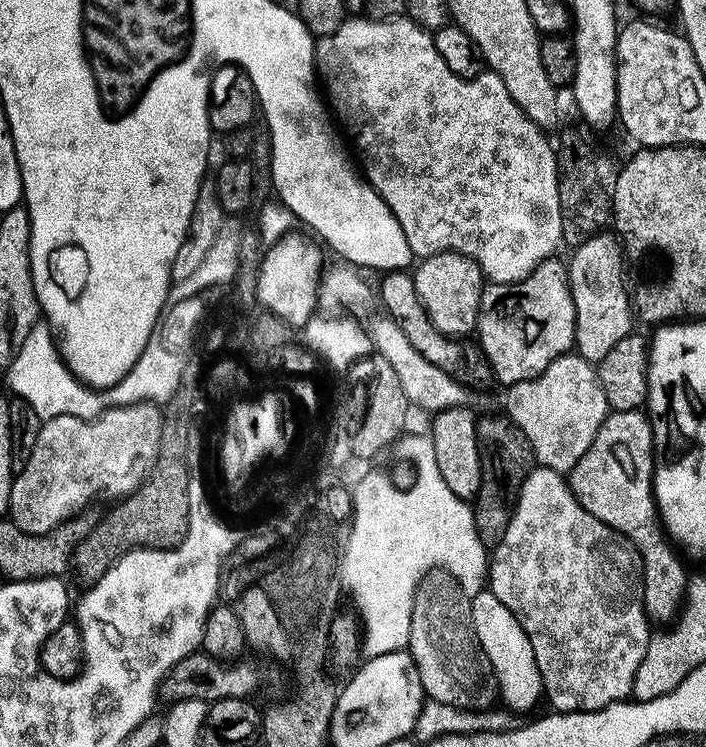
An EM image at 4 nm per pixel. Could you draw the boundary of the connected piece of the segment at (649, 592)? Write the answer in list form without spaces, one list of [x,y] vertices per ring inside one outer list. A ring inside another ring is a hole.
[[[609,411],[594,442],[590,442],[590,450],[578,458],[566,479],[572,497],[586,511],[635,546],[644,574],[646,614],[653,625],[668,626],[682,611],[690,572],[684,569],[680,561],[681,553],[677,545],[664,531],[664,521],[660,519],[660,509],[656,507],[656,496],[652,492],[652,475],[655,472],[656,443],[647,411]]]

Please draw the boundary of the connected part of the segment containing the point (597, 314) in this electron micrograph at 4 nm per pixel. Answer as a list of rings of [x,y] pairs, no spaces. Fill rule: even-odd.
[[[598,231],[595,236],[591,236],[588,241],[573,247],[570,254],[572,257],[567,257],[566,267],[568,269],[568,285],[570,286],[570,294],[574,298],[574,318],[576,319],[576,343],[574,345],[575,351],[581,356],[583,360],[591,360],[598,362],[602,358],[606,358],[606,354],[610,354],[610,350],[614,350],[614,346],[618,346],[618,342],[622,342],[622,338],[626,338],[633,331],[632,320],[634,321],[634,309],[630,299],[630,288],[626,283],[626,276],[624,280],[624,268],[626,272],[626,257],[621,241],[617,239],[611,231]]]

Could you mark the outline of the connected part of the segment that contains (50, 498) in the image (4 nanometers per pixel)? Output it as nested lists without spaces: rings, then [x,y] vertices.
[[[152,402],[131,404],[125,408],[108,408],[93,420],[55,416],[43,421],[38,430],[38,442],[34,442],[30,458],[26,458],[19,465],[14,490],[10,490],[10,519],[24,532],[42,536],[54,530],[64,520],[83,513],[84,507],[99,492],[116,496],[112,498],[125,498],[132,492],[137,492],[148,479],[148,474],[156,461],[163,421],[161,409]]]

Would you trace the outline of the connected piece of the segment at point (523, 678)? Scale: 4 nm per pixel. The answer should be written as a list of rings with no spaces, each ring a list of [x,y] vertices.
[[[480,590],[471,597],[472,621],[478,642],[492,664],[492,673],[496,676],[499,699],[504,700],[503,707],[513,713],[528,712],[544,696],[542,674],[538,674],[538,662],[534,662],[534,646],[526,638],[526,630],[518,626],[518,618],[498,602],[491,590]]]

